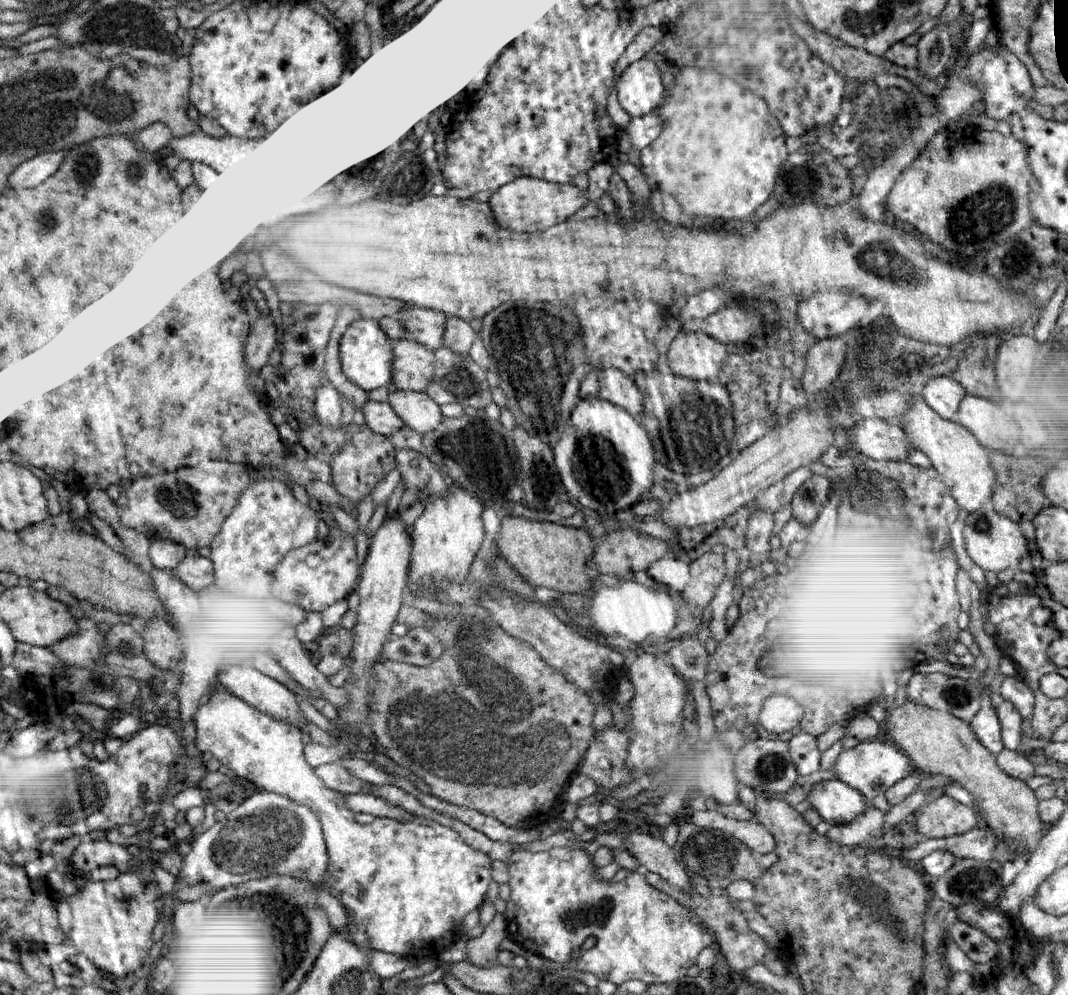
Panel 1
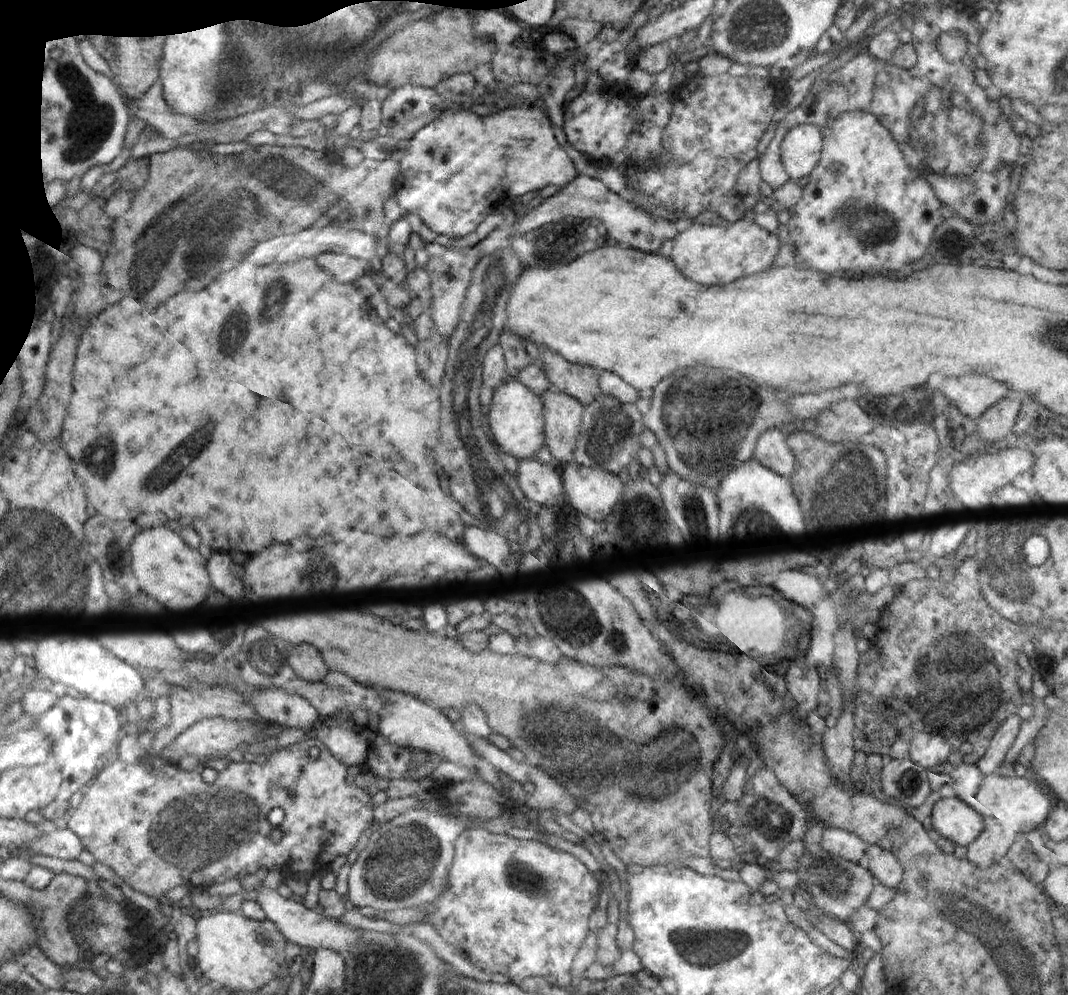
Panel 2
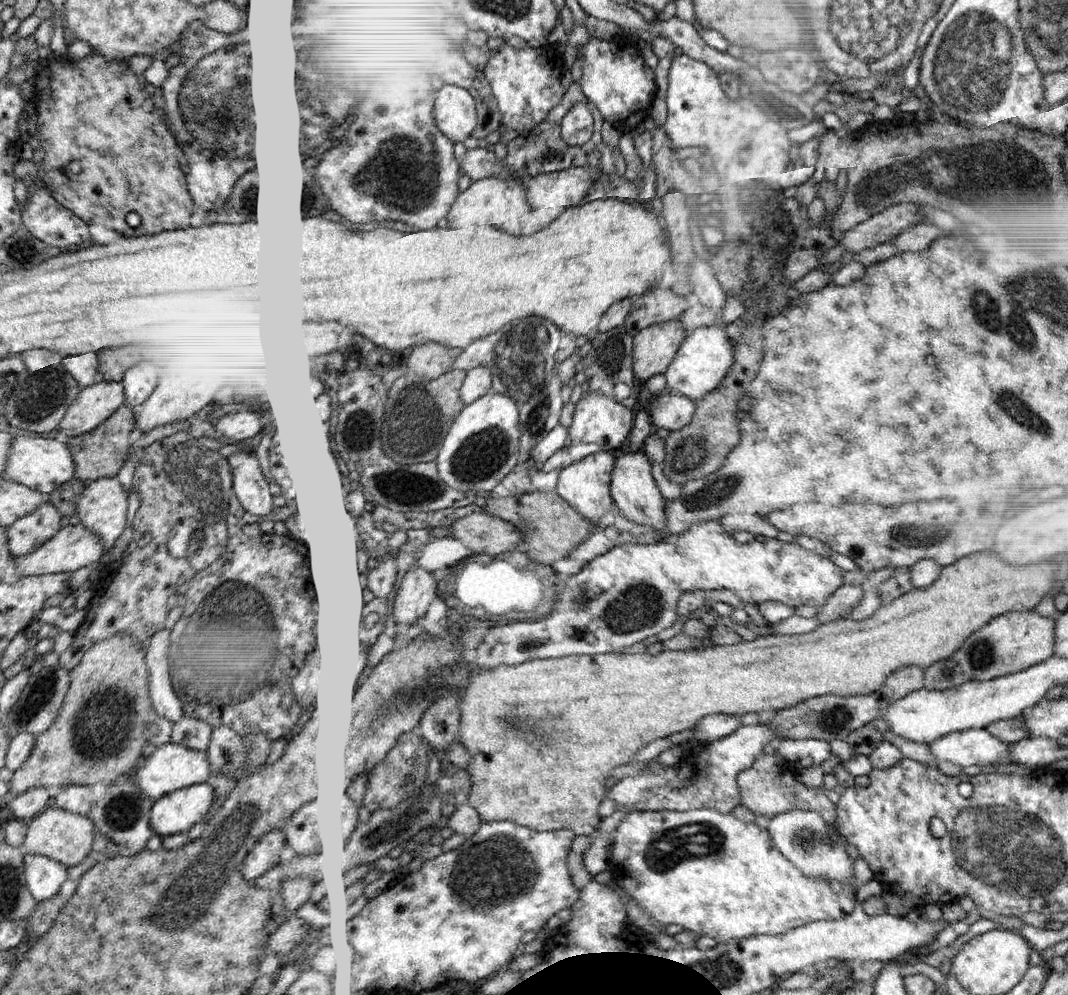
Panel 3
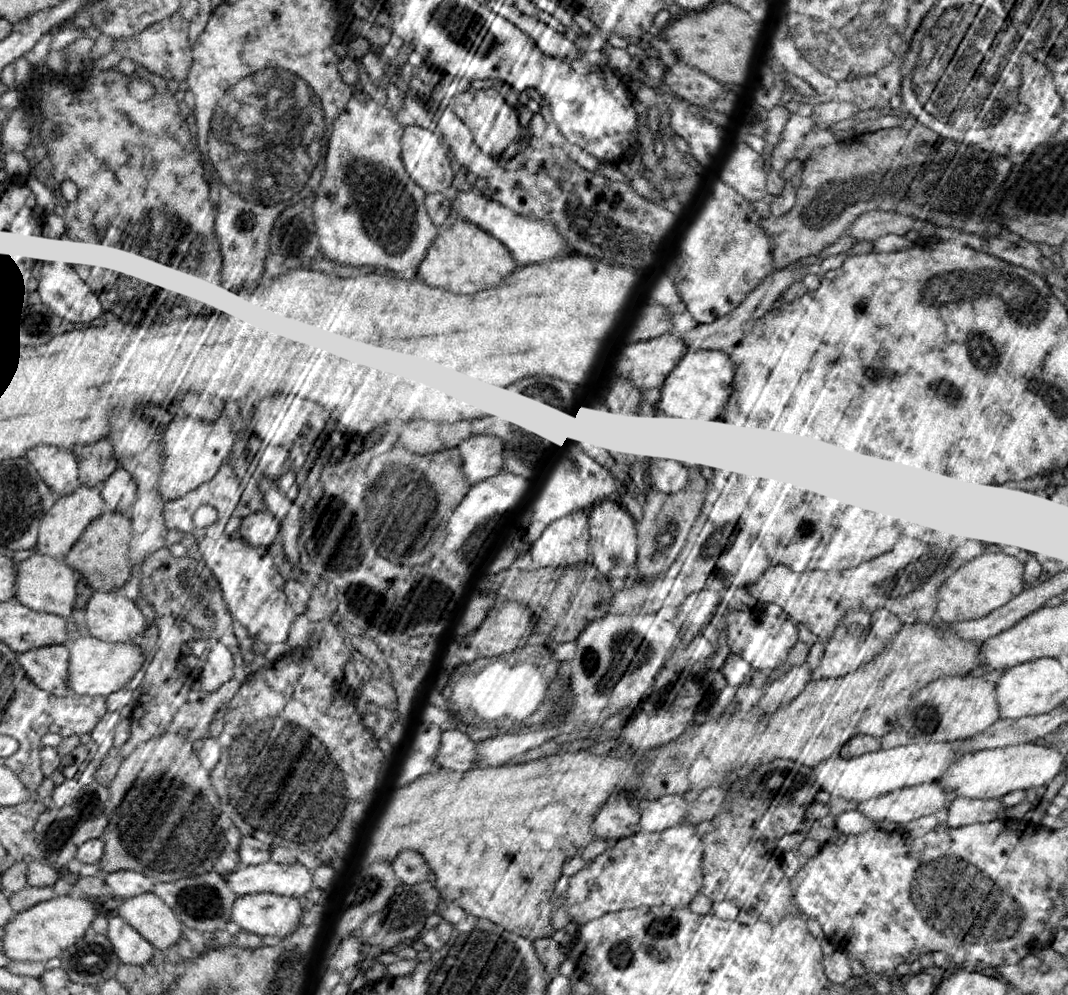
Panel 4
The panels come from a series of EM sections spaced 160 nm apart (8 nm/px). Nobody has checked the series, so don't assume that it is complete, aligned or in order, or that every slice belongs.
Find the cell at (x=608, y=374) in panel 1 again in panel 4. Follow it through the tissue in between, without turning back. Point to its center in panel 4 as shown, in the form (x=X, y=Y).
(x=482, y=456)

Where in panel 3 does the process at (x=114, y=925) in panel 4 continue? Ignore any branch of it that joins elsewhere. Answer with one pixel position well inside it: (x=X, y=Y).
(x=44, y=878)

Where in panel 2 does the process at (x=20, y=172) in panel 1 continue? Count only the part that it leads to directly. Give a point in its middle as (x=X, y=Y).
(x=309, y=244)

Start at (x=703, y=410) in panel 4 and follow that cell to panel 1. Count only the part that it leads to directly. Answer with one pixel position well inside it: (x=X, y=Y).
(x=365, y=352)

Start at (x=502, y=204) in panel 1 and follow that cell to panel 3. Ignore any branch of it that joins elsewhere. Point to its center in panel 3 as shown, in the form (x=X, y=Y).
(x=494, y=214)

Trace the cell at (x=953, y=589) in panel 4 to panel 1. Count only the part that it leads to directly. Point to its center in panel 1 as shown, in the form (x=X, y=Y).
(x=13, y=497)

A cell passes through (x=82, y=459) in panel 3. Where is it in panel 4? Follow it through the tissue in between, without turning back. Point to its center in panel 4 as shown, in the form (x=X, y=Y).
(x=102, y=557)

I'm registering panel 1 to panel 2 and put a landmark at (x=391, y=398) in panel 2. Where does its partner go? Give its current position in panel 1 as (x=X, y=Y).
(x=226, y=338)

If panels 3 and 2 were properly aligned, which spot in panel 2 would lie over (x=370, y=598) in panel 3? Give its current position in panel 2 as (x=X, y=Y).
(x=845, y=650)

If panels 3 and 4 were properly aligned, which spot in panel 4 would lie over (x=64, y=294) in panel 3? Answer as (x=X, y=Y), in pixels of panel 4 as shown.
(x=66, y=379)

